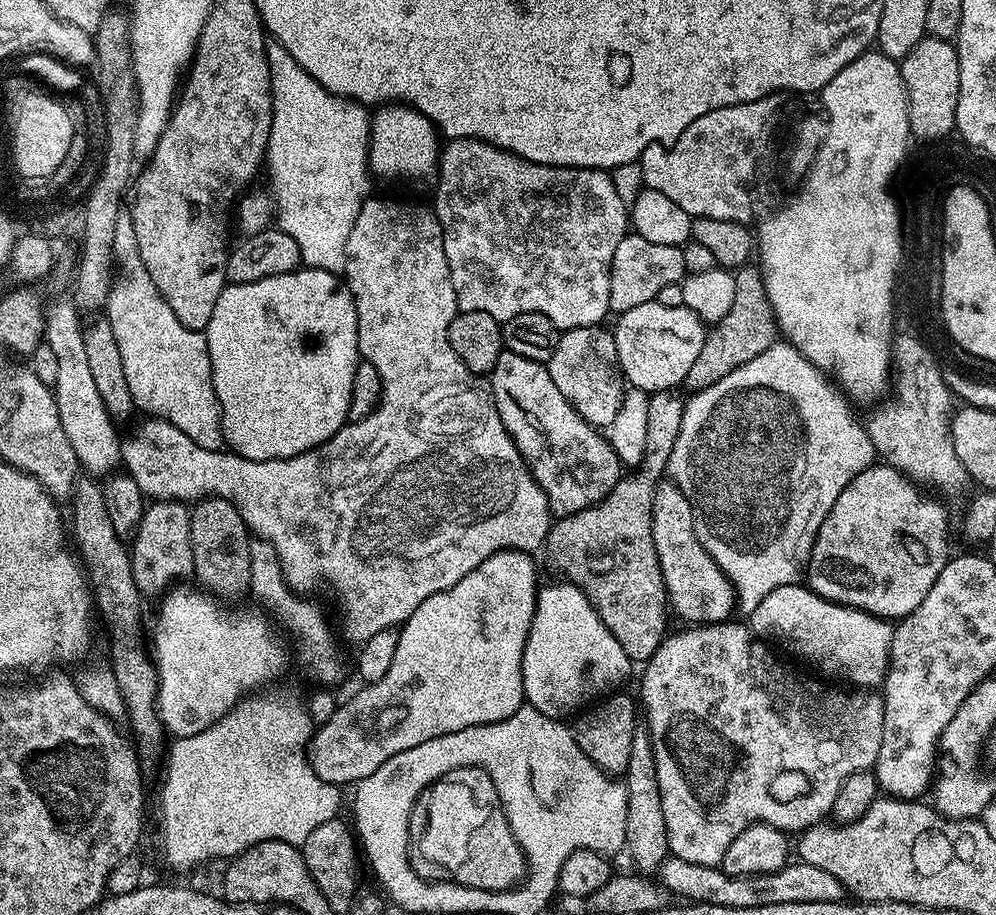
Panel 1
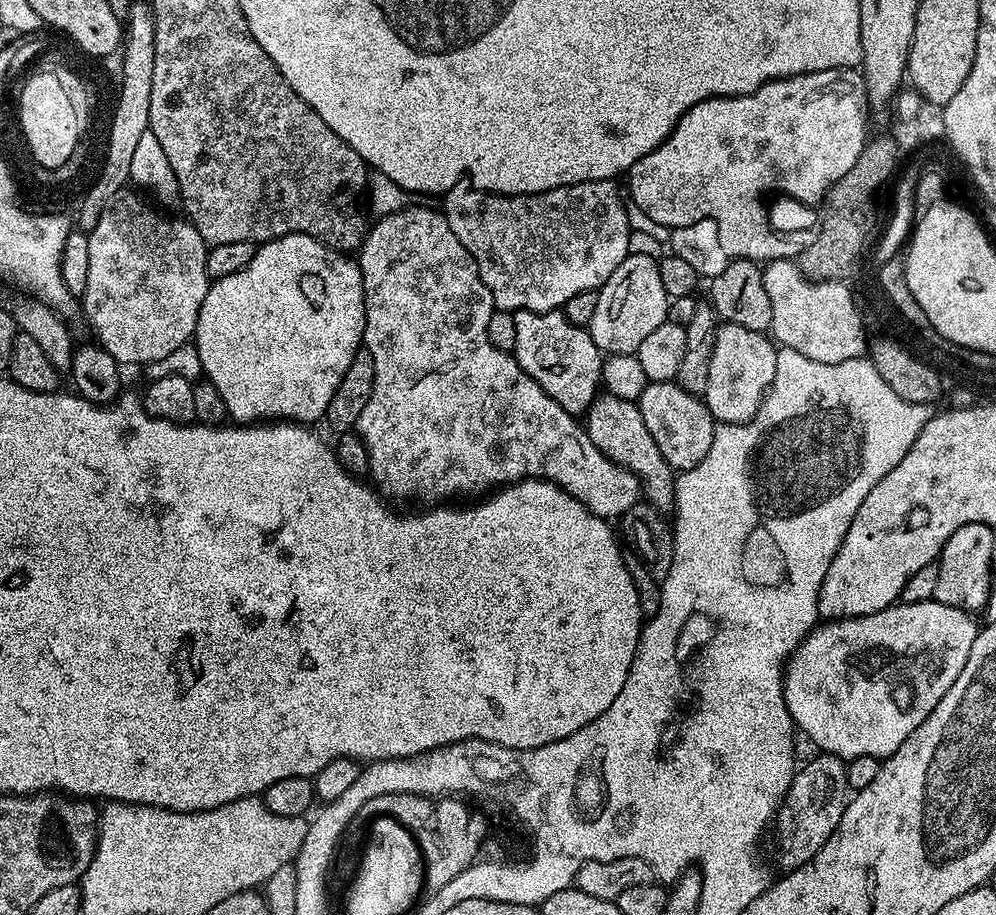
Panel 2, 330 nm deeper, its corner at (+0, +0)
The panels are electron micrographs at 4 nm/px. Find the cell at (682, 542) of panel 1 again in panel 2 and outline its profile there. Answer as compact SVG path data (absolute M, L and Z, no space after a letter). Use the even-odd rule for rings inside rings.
M654 380L642 390L638 405L651 437L673 470L685 472L706 458L706 450L710 450L710 442L714 442L717 421L713 420L708 405L701 397L682 390L682 386L673 381Z

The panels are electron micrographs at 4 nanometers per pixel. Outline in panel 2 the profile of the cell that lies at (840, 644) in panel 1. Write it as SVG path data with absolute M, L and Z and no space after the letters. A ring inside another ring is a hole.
M933 598L926 602L914 602L913 604L897 602L886 610L878 610L874 614L856 616L852 620L829 620L821 623L813 628L807 638L796 647L796 651L789 656L784 670L784 697L786 706L792 715L793 725L799 731L801 728L808 735L809 742L816 747L814 749L821 753L839 756L845 762L859 756L877 758L893 756L898 750L898 746L902 746L902 742L906 742L906 738L910 738L910 734L914 734L914 730L918 730L918 726L922 726L922 722L926 722L926 718L934 710L934 706L938 706L938 702L942 702L946 690L950 690L950 686L954 686L954 678L958 678L958 674L962 674L962 666L966 666L966 658L970 658L970 646L974 646L974 638L978 631L976 619L977 617L973 613L963 612L954 606L946 606Z

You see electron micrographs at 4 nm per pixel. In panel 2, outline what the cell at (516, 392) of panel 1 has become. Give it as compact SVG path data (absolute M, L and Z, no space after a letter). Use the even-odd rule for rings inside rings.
M560 310L518 312L514 315L514 325L517 333L512 352L518 366L522 366L522 370L530 374L530 378L534 378L534 382L538 382L562 410L577 418L583 417L598 395L606 359L605 353L594 346L594 338L587 327L571 324Z

